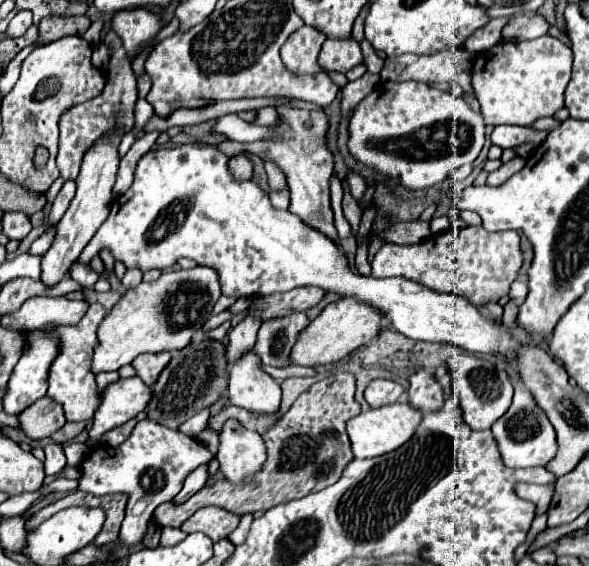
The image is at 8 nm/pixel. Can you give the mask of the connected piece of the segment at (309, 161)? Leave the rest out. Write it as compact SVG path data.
M290 105L278 107L278 113L282 117L282 123L276 127L276 131L280 133L278 141L274 141L274 143L264 143L264 141L240 143L228 140L217 147L229 157L247 152L272 159L288 179L288 187L290 187L288 211L298 215L308 227L320 231L322 235L326 235L328 239L338 243L338 233L334 227L334 213L330 207L330 189L328 189L330 175L334 171L334 157L326 145L328 115L324 111L306 111L306 109L298 109L298 107L290 107Z

